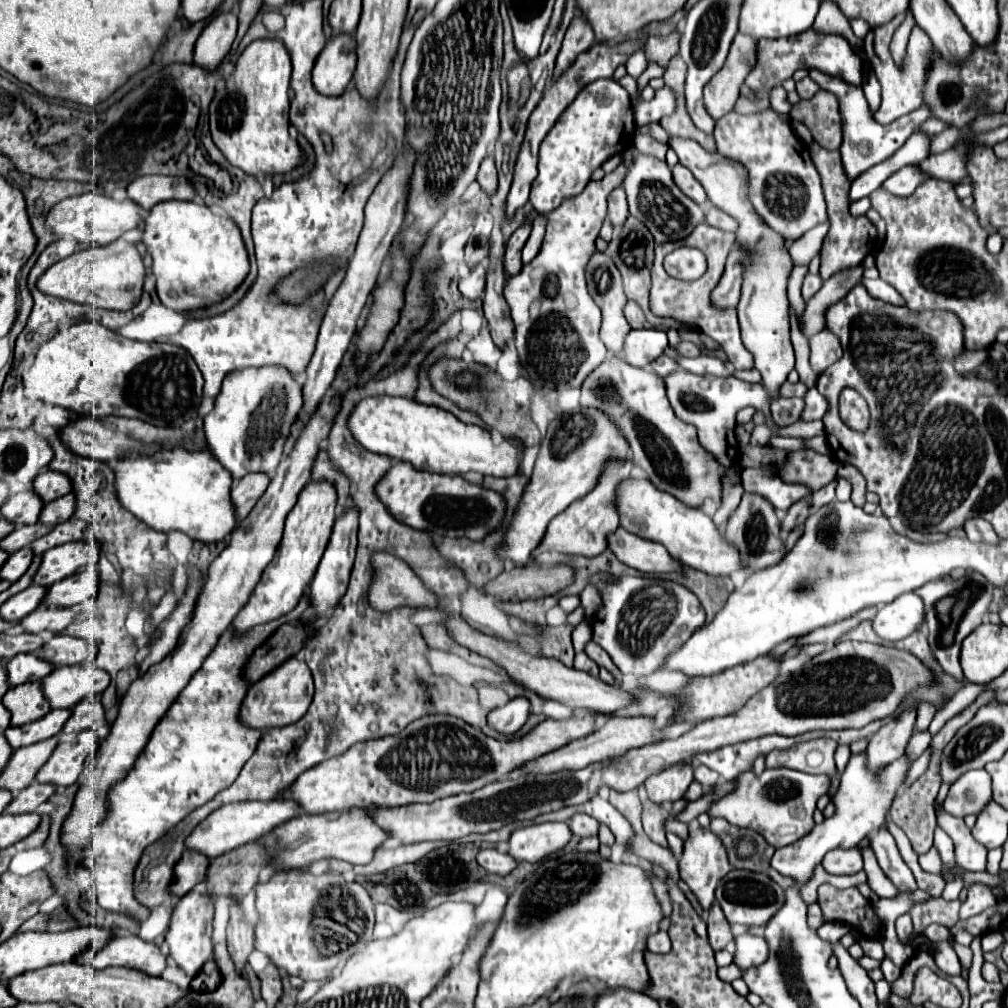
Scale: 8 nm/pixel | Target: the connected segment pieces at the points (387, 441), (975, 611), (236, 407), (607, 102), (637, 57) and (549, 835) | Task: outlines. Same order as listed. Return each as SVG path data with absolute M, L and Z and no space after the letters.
M384 394L362 398L348 418L348 428L354 440L366 450L410 462L416 470L424 472L466 474L474 470L484 476L512 476L520 470L518 442L504 440L502 444L494 444L490 432L480 426L464 424L450 412L438 406L420 404L412 398Z
M978 572L966 574L962 578L952 578L952 580L928 582L926 586L916 590L916 594L924 600L924 606L926 606L926 624L928 624L930 648L932 648L934 656L938 658L940 666L948 674L952 674L956 678L962 678L962 668L960 668L962 640L978 624L982 624L986 620L996 592L998 592L998 588Z
M278 366L236 370L226 376L226 382L222 382L214 410L204 418L208 448L214 458L230 470L234 480L240 480L250 472L264 472L268 478L274 478L298 406L302 406L300 386L292 380L288 370Z
M596 80L582 88L574 102L562 112L540 146L538 178L532 184L530 202L536 212L556 210L564 198L578 196L590 182L590 174L614 154L622 154L634 140L634 114L630 94L616 80Z
M636 50L628 62L626 62L626 70L632 78L638 78L644 70L646 70L646 58L644 58L644 50Z
M542 822L522 826L510 832L508 854L514 860L538 862L544 856L560 850L572 838L566 822Z

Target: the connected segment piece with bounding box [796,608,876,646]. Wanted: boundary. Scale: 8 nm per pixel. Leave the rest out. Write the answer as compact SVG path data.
M866 608L862 610L862 614L856 614L854 618L848 618L846 622L836 622L834 626L826 626L822 630L814 630L810 632L808 636L802 636L796 640L796 646L804 646L804 644L818 644L818 642L824 642L824 644L834 644L842 634L846 634L848 630L852 630L856 624L860 624L862 620L868 620L868 618L874 618L876 614L876 608Z

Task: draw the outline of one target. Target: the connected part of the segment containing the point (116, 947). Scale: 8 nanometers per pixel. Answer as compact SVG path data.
M110 936L104 948L92 952L86 950L74 958L76 964L86 964L94 968L108 968L108 966L126 966L134 970L142 970L150 976L160 976L166 968L166 958L160 950L140 940L138 936Z

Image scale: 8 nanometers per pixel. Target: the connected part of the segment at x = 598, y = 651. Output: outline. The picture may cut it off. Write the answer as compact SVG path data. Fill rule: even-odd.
M590 640L588 644L586 644L586 648L584 648L584 652L598 664L598 666L604 666L604 668L608 668L616 678L620 678L620 672L618 672L618 668L612 664L612 660L610 660L610 656L594 642L594 640Z

